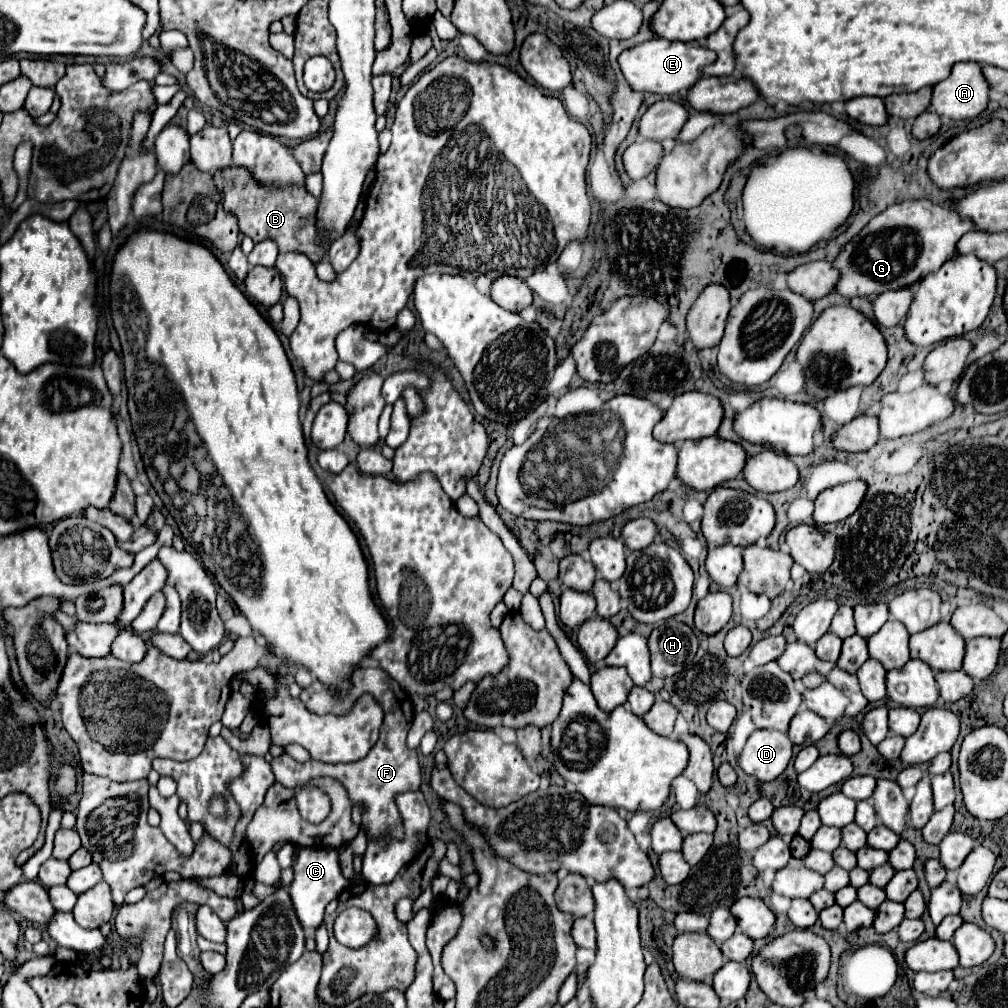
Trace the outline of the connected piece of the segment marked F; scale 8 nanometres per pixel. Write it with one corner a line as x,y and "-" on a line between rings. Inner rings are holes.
358,668
352,676
352,692
346,700
336,702
330,700
330,694
326,692
326,688
320,682
314,682
308,690
304,690
300,694
300,700
304,702
304,706
318,714
346,714
352,710
356,698
370,694
376,698
376,702
380,702
382,710
384,710
384,724
380,728
380,738
376,742
376,746
370,750
370,754
358,762
350,762
346,764
326,764
322,762
296,762
290,756
278,756
272,760
272,772
276,776
276,780
288,788
296,788
296,802
298,809
304,820
312,822
312,824
320,824
322,820
326,820
331,812
331,801
328,795
316,788
302,788
310,776
332,776
338,778
350,792
350,798
354,804
366,804
366,812
362,816
361,825
364,826
368,840
372,840
372,836
380,836
380,832
384,832
384,828
392,830
394,836
400,836
400,818
398,818
398,808
394,804
394,796
406,790
420,790
420,764
418,764
418,754
416,750
410,750
406,746
406,734
410,730
412,724
412,704
410,704
410,696
408,692
404,692
400,688
400,684
396,684
396,680
392,680
382,668

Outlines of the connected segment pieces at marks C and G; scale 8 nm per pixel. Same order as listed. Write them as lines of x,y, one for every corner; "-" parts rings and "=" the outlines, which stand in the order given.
300,848
292,868
294,868
294,880
288,886
288,892
294,904
296,916
300,920
300,926
304,928
306,934
312,934
314,930
320,928
324,920
326,904
334,900
348,886
348,880
340,872
338,850
334,848
=
926,198
894,204
872,218
834,260
842,274
840,282
836,284
836,292
846,298
874,298
888,290
912,286
920,282
928,272
936,272
944,260
958,254
956,244
970,230
974,230
972,220
960,218
954,206
940,206

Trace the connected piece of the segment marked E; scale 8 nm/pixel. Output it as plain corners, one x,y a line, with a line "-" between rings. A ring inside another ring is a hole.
654,38
620,54
620,68
634,90
656,92
666,96
678,94
682,90
688,92
702,78
702,68
712,62
716,62
716,52
712,52
710,48
706,48
704,42
698,40
670,42
670,40

